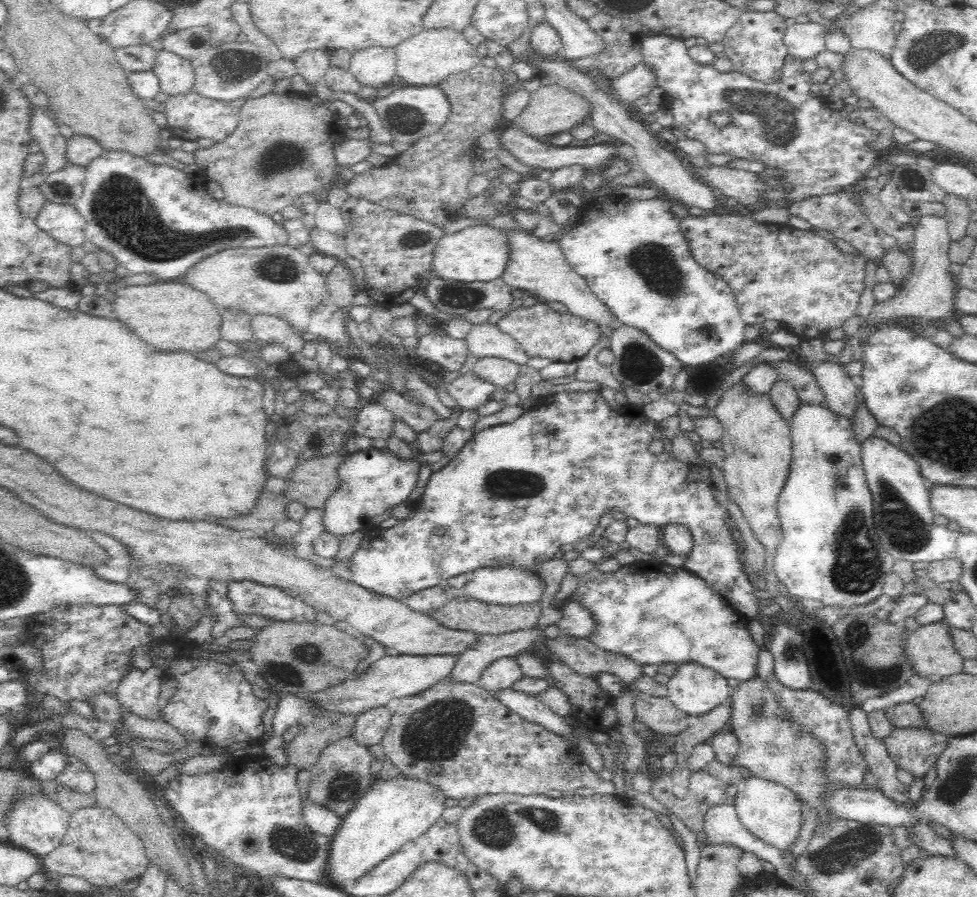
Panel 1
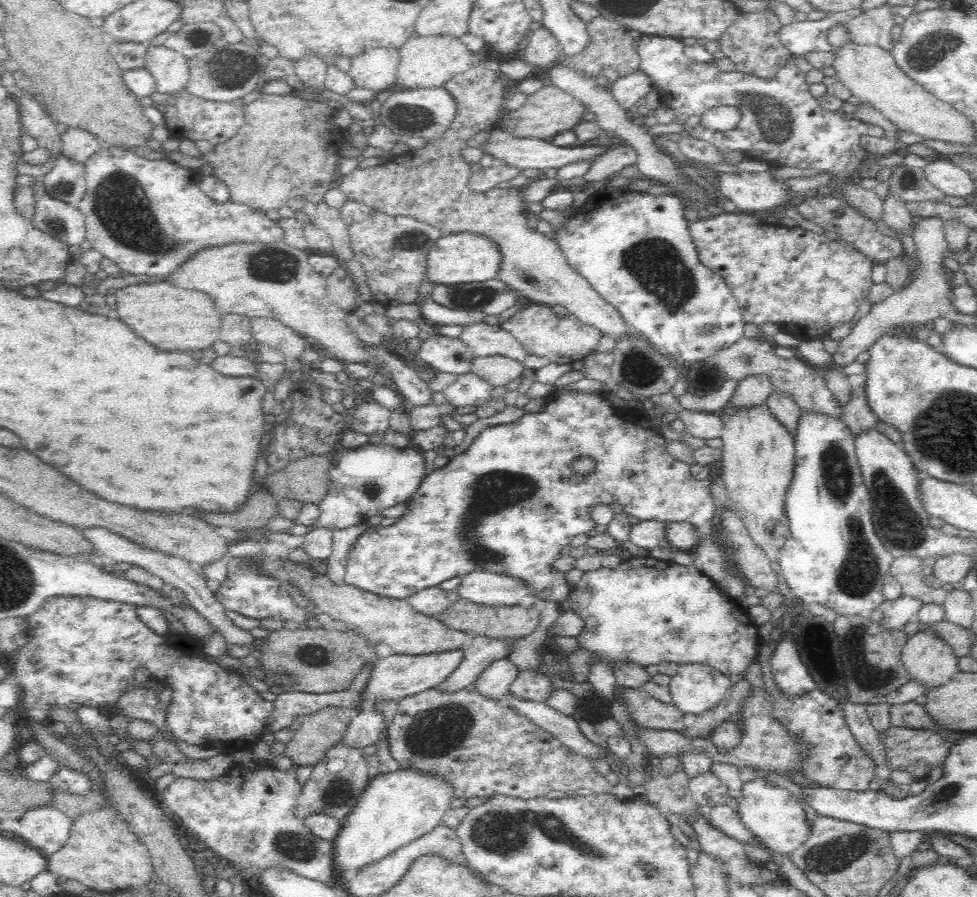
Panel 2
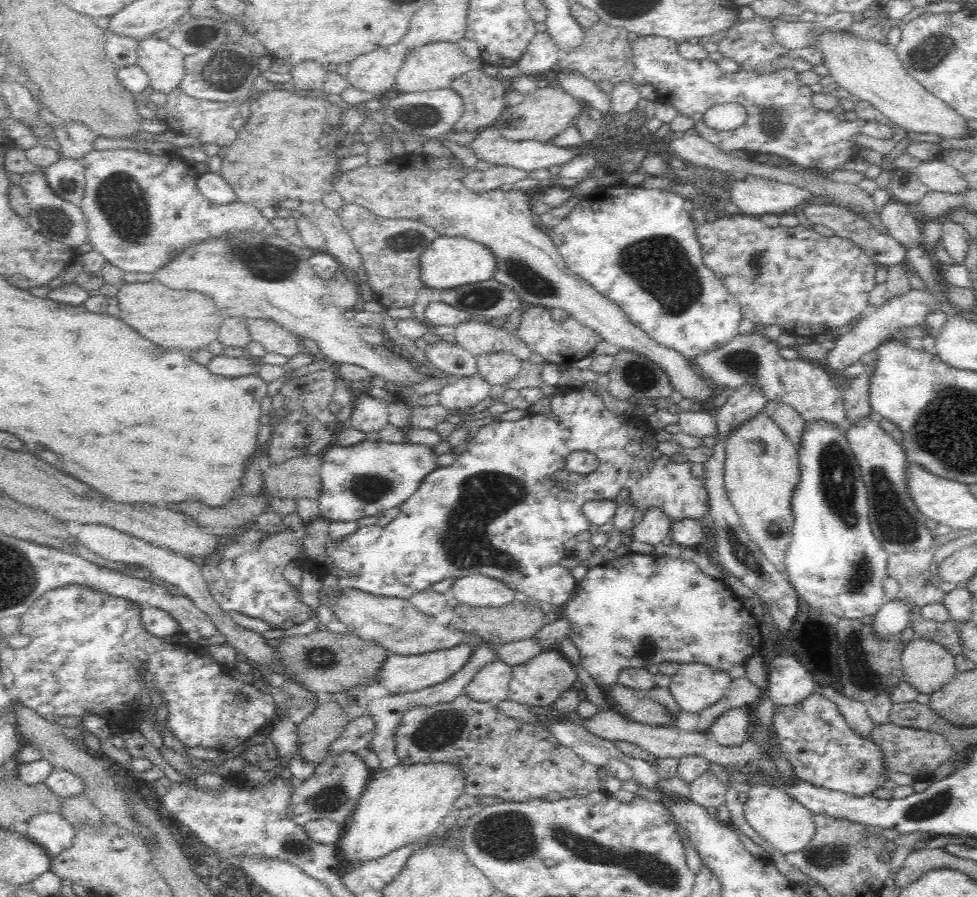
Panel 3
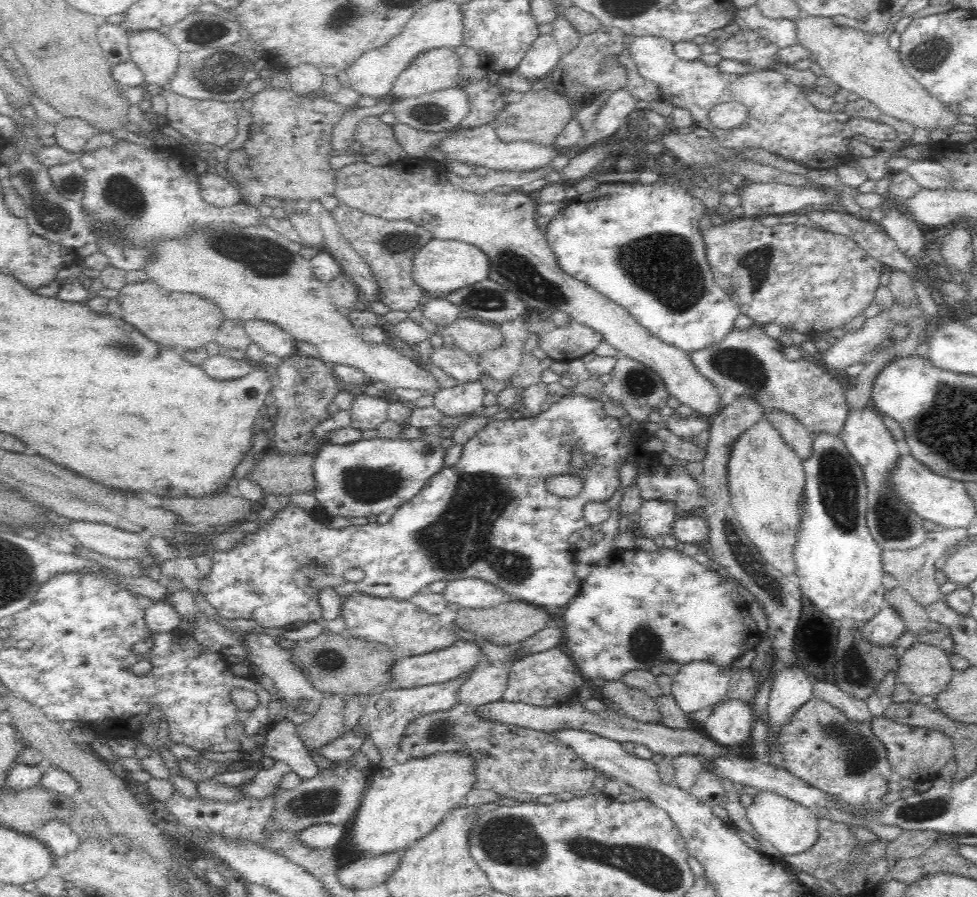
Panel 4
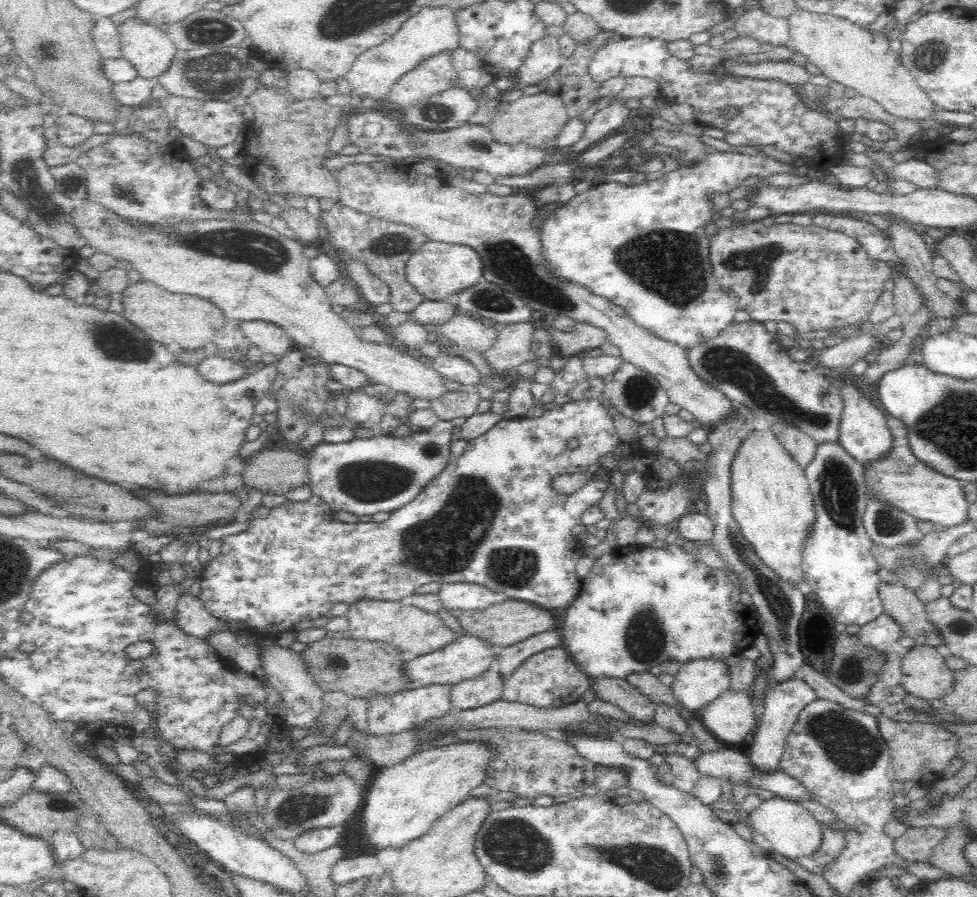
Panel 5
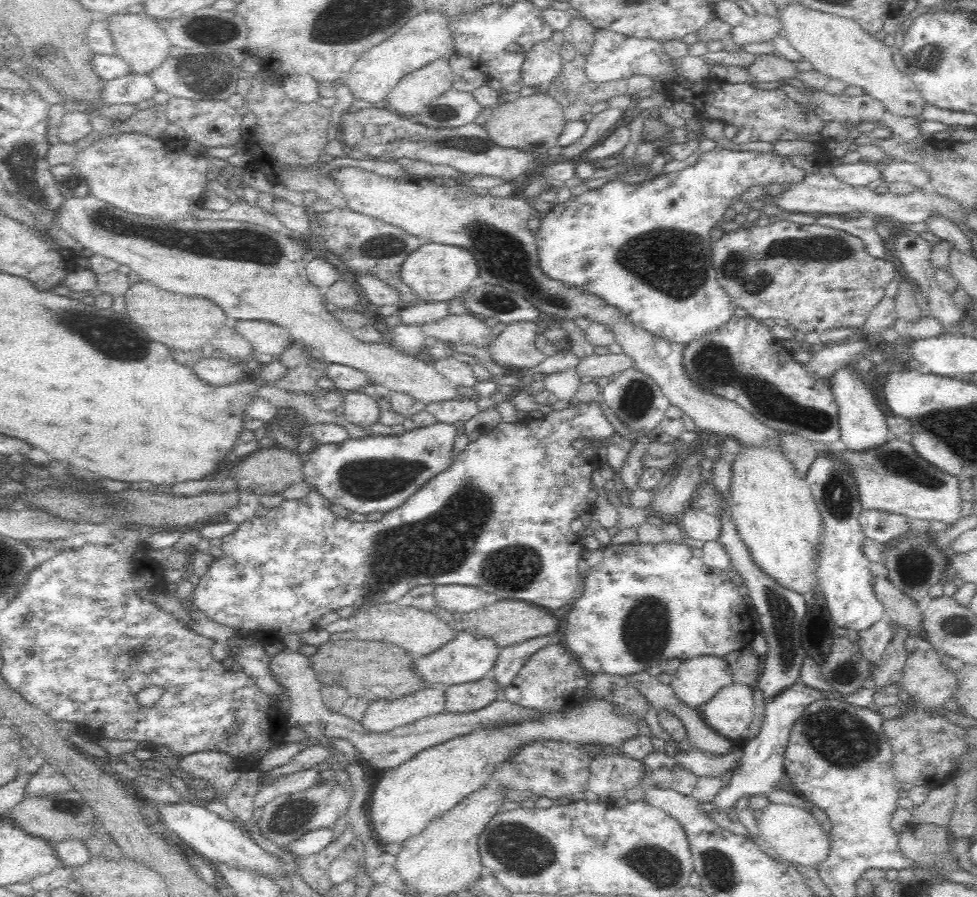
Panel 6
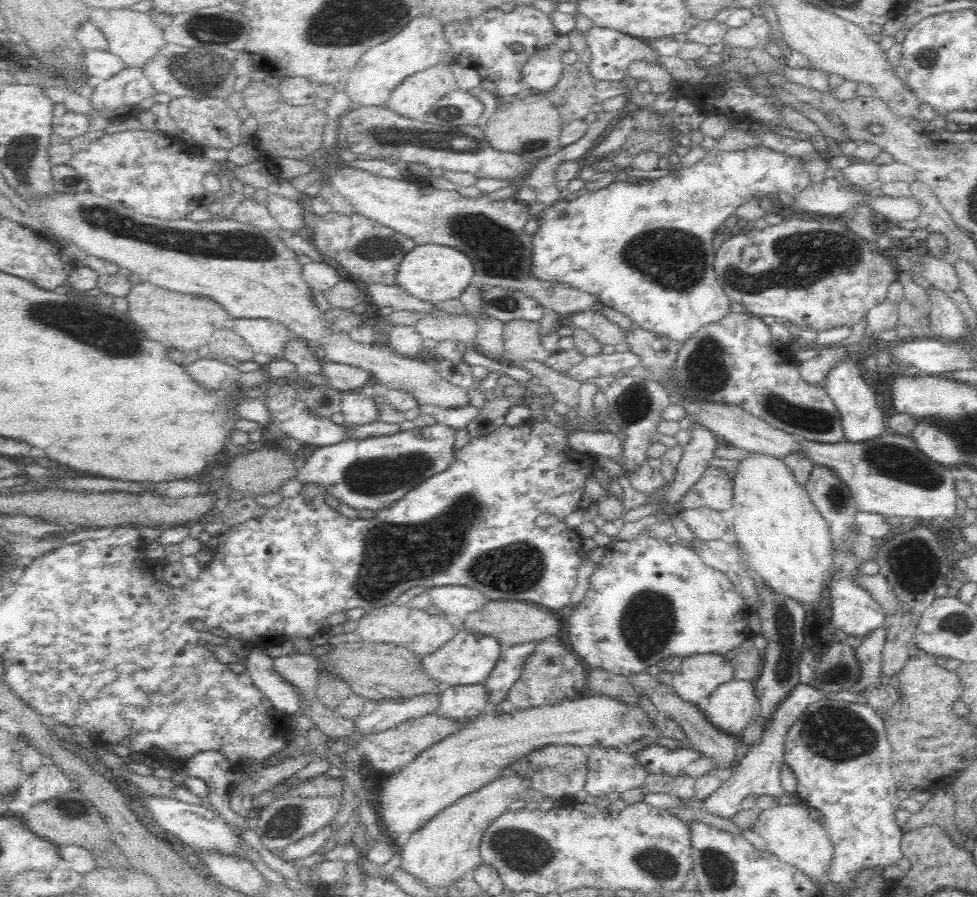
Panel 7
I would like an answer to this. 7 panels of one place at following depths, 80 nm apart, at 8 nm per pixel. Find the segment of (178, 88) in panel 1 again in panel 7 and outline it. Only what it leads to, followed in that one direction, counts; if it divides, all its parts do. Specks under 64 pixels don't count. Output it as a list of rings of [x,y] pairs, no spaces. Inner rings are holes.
[[[94,8],[90,12],[90,22],[102,30],[108,42],[108,52],[120,56],[126,67],[142,67],[144,62],[156,54],[158,48],[164,46],[165,43],[163,31],[156,24],[152,24],[152,20],[148,20],[146,14],[136,12],[132,8],[124,8],[124,10],[122,8],[118,10]]]

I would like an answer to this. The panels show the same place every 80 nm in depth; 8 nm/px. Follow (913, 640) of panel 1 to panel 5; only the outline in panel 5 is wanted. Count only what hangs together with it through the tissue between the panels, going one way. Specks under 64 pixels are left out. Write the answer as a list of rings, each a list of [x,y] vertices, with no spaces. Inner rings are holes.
[[[916,645],[904,656],[900,686],[922,700],[944,700],[954,690],[954,674],[945,664],[943,650]]]

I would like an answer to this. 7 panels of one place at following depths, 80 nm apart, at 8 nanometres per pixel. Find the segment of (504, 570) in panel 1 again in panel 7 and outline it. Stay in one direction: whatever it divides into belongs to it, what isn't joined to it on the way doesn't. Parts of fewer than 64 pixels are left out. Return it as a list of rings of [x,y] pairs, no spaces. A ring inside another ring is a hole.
[[[439,586],[428,590],[430,602],[448,618],[467,616],[490,600],[466,586]]]

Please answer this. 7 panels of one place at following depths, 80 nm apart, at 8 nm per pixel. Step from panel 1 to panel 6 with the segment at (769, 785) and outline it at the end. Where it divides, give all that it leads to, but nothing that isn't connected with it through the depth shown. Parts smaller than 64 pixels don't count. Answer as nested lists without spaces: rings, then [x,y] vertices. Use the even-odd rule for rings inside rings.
[[[770,803],[766,808],[753,811],[754,821],[757,822],[759,837],[764,840],[767,847],[790,862],[800,864],[806,868],[819,870],[819,866],[828,858],[831,851],[831,842],[828,833],[822,829],[814,819],[810,810],[803,805],[784,805]]]

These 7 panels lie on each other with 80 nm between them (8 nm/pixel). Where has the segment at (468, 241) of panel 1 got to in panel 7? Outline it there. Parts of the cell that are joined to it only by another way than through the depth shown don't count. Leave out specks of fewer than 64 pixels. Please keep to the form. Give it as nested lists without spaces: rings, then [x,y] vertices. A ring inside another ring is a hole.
[[[425,244],[414,246],[404,255],[394,279],[396,279],[396,284],[411,297],[436,305],[447,300],[458,299],[462,290],[470,284],[472,276],[474,276],[473,262],[462,254],[462,251],[449,246]]]

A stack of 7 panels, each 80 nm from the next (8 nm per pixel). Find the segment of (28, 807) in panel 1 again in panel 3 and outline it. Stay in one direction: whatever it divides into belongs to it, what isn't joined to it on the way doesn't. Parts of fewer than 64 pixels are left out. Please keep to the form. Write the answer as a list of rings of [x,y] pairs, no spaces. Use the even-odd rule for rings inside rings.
[[[42,813],[27,822],[24,835],[55,859],[74,844],[75,828],[60,813]]]

